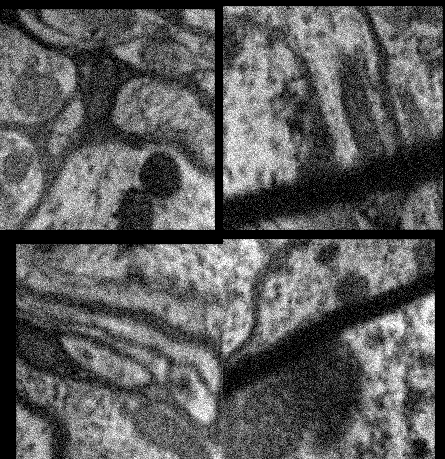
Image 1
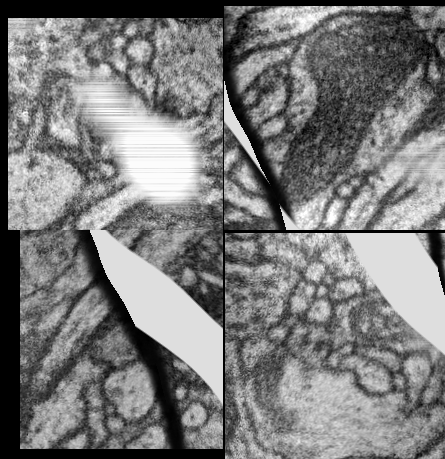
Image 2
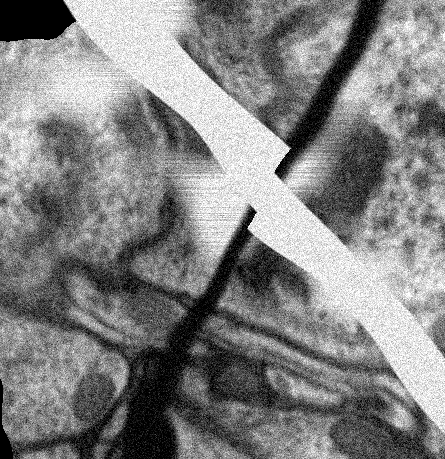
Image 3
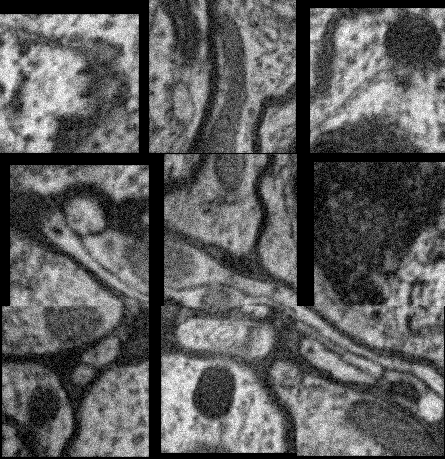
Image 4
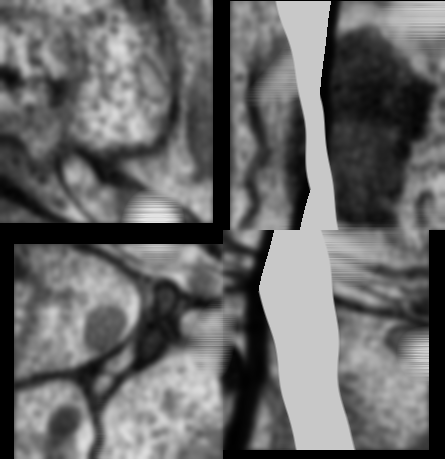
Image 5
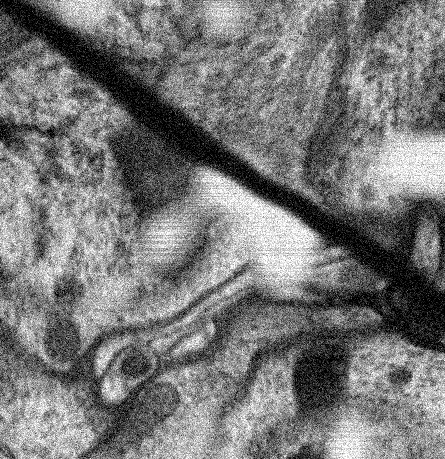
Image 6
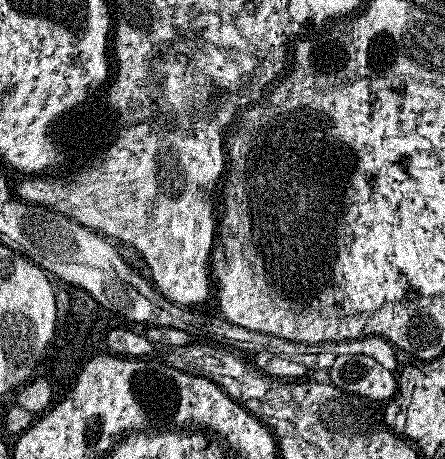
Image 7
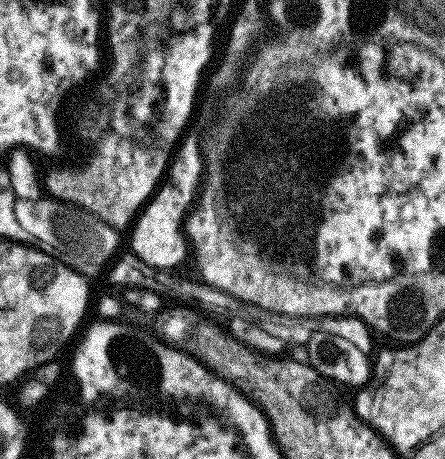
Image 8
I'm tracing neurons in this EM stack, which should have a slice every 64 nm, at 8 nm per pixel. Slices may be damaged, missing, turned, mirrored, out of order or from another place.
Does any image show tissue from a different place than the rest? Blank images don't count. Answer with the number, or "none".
2

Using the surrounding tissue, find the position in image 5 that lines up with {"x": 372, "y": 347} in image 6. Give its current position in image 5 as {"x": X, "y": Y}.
{"x": 191, "y": 354}

